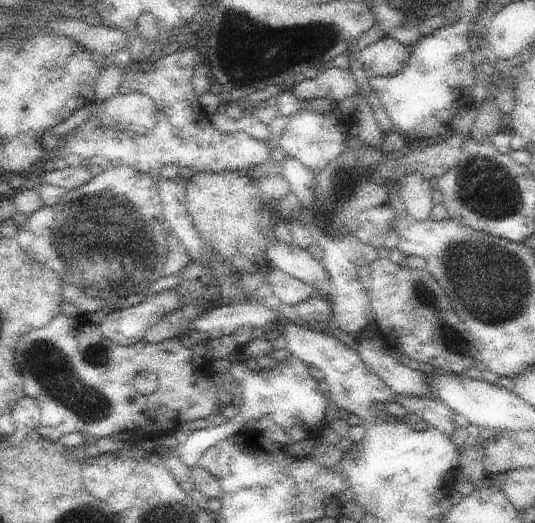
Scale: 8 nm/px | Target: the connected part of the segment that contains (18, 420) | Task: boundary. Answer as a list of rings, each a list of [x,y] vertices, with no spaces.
[[[24,395],[11,410],[16,429],[8,436],[11,446],[18,446],[25,436],[37,428],[41,421],[41,408],[38,401],[30,395]]]

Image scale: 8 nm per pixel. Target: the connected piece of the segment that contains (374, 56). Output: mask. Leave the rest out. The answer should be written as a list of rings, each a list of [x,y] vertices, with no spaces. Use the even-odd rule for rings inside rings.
[[[386,35],[366,47],[360,52],[359,57],[361,66],[369,78],[388,77],[398,75],[406,69],[411,51],[411,48],[403,46],[392,36]]]

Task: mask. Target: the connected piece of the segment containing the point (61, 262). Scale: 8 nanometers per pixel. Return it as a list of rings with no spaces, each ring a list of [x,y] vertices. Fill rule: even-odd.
[[[126,165],[108,166],[84,186],[65,191],[54,206],[43,206],[31,214],[16,239],[27,257],[49,266],[64,283],[75,284],[88,296],[113,303],[139,293],[163,276],[169,251],[157,180]]]

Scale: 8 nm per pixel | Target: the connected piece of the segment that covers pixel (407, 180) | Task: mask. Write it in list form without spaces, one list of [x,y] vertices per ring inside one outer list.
[[[418,172],[408,174],[401,181],[401,202],[406,207],[408,215],[414,220],[423,222],[431,218],[434,202],[433,190],[428,182]]]

